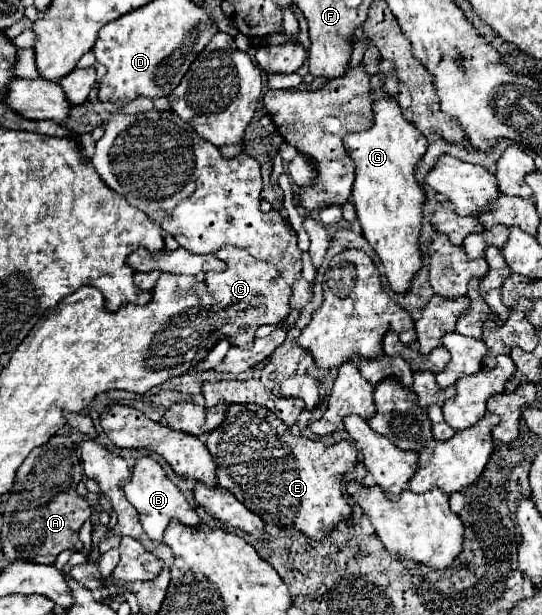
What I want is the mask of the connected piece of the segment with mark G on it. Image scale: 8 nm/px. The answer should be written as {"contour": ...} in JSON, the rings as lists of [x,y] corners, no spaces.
{"contour":[[[384,95],[374,101],[372,129],[346,135],[344,147],[356,165],[352,203],[356,207],[362,235],[380,257],[390,289],[394,293],[406,293],[412,279],[422,269],[418,237],[422,229],[422,205],[426,201],[426,193],[414,173],[428,149],[426,137],[404,119],[396,99]]]}

